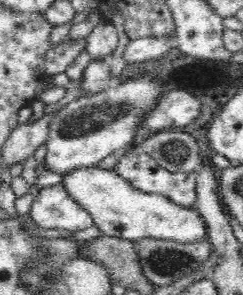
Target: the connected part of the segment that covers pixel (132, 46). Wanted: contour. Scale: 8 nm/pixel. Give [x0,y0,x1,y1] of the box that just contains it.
[123,36,175,63]

